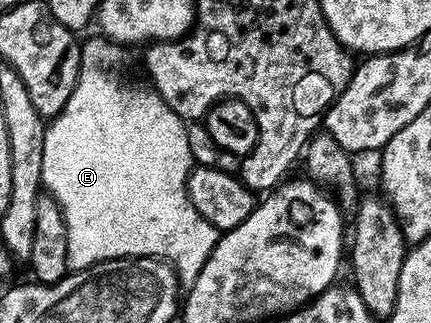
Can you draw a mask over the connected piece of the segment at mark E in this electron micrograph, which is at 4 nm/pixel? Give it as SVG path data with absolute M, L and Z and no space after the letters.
M95 35L88 42L80 45L80 74L76 80L74 91L61 113L51 118L46 128L46 143L42 155L42 179L43 188L55 197L56 202L62 207L62 215L66 219L66 235L68 236L68 268L88 269L97 265L99 261L113 261L119 257L158 257L168 262L169 266L175 268L176 275L180 279L181 286L190 287L198 279L206 259L214 251L218 240L218 231L198 211L194 211L194 203L190 203L188 194L188 176L191 175L194 162L190 155L190 143L186 143L188 125L179 116L177 110L171 109L169 105L151 88L135 89L132 85L123 85L110 70L120 61L121 46L116 42L105 39L103 36Z

